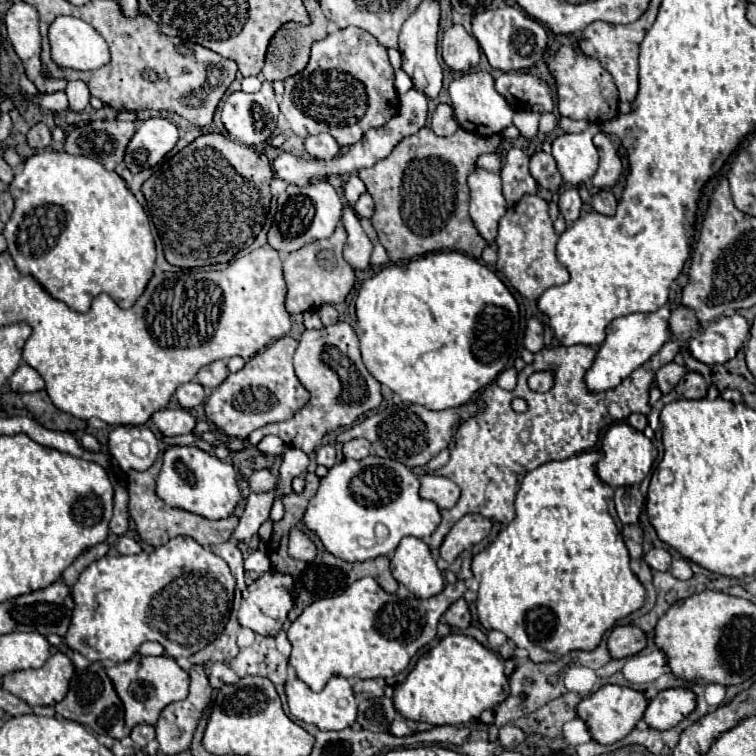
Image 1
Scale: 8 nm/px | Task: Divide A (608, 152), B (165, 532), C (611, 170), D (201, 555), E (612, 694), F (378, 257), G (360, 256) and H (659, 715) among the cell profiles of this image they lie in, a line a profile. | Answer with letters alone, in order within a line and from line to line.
A C
B
D
E
F
G
H

